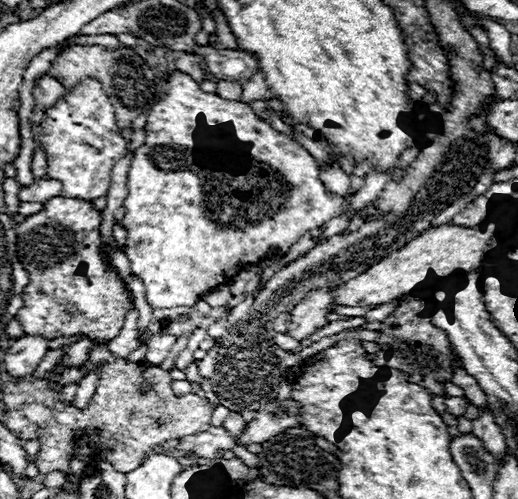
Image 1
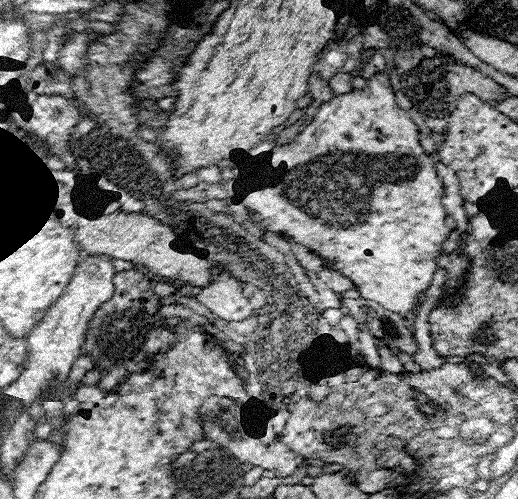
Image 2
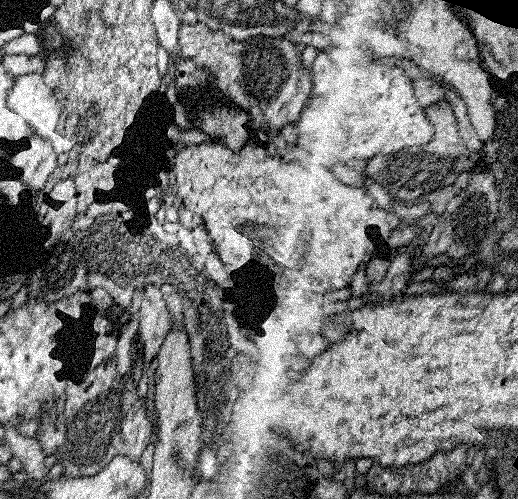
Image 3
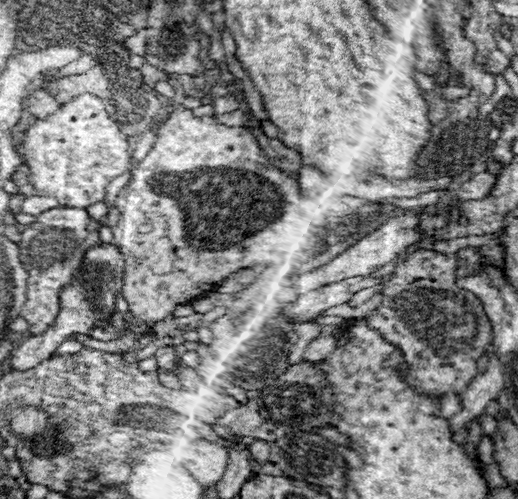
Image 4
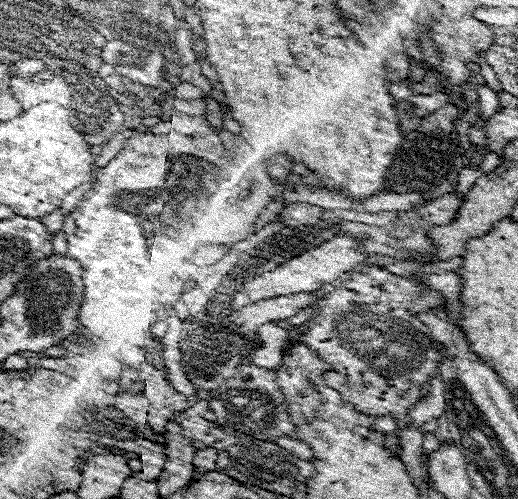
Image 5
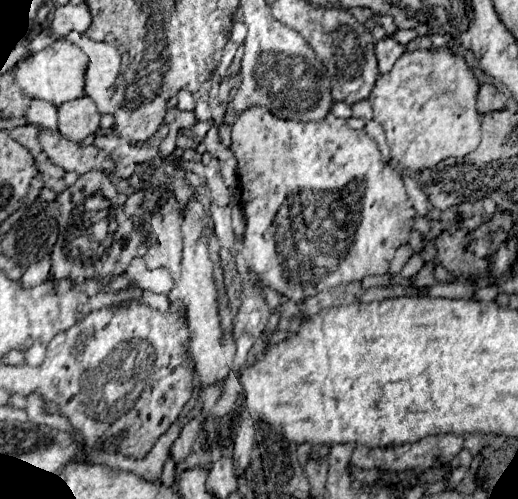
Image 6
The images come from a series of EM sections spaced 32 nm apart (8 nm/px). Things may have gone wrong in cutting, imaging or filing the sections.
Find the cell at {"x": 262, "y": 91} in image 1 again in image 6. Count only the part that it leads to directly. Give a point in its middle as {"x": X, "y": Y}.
{"x": 401, "y": 255}

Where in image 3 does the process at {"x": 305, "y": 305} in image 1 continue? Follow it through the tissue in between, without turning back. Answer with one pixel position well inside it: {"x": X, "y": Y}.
{"x": 154, "y": 323}

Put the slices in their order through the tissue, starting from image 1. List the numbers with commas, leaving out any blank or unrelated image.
1, 2, 3, 4, 5, 6

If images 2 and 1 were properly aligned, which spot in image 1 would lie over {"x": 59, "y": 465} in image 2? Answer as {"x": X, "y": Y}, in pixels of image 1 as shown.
{"x": 448, "y": 460}

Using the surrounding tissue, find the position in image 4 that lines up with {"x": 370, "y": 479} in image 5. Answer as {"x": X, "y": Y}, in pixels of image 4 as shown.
{"x": 431, "y": 473}

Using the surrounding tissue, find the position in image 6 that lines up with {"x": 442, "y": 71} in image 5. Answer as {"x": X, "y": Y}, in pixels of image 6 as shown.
{"x": 345, "y": 498}

